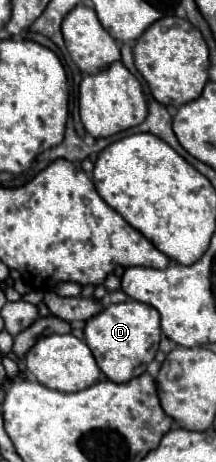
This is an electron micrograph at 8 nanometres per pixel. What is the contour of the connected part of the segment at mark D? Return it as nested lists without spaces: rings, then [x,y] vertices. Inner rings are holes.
[[[126,301],[110,305],[92,319],[86,321],[84,341],[90,347],[102,373],[114,383],[126,383],[146,371],[146,365],[154,359],[160,343],[160,317],[158,311],[140,301]]]

